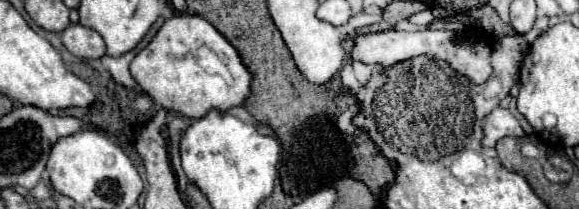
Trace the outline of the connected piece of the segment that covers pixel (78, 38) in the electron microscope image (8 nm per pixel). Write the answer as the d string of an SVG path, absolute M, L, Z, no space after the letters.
M79 23L69 25L61 33L61 41L71 55L81 59L101 59L105 55L105 41L101 35Z

